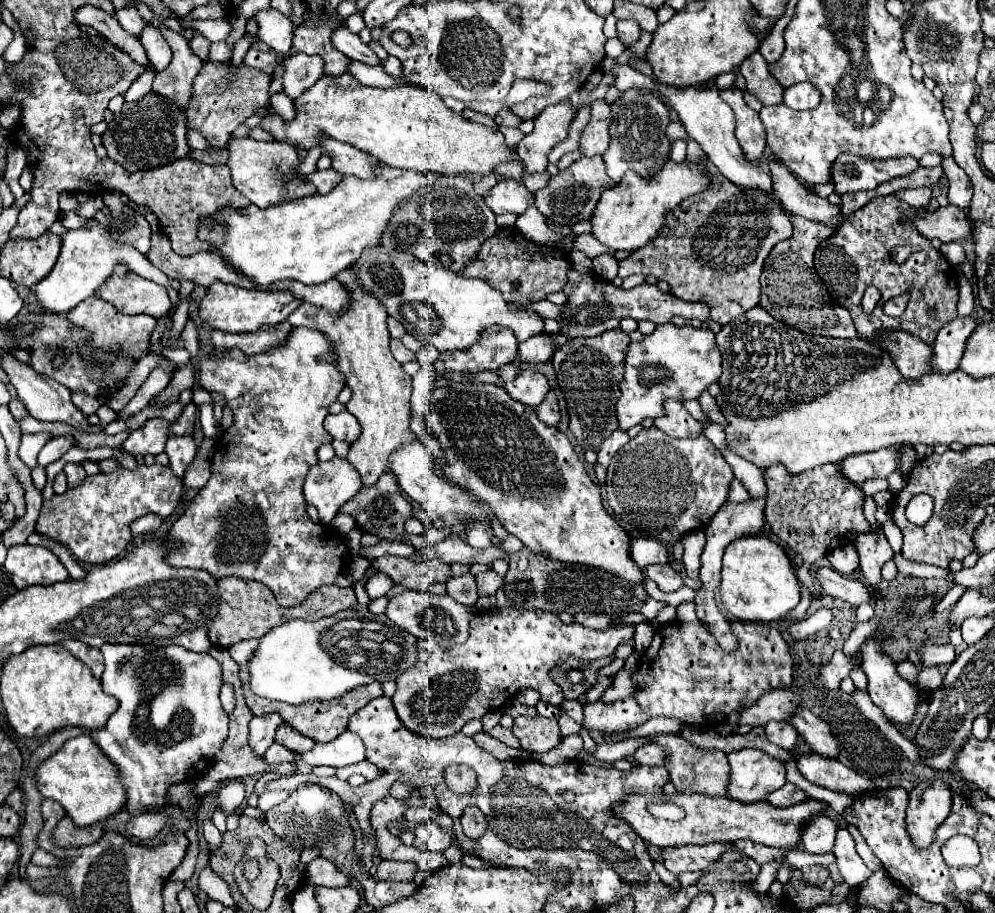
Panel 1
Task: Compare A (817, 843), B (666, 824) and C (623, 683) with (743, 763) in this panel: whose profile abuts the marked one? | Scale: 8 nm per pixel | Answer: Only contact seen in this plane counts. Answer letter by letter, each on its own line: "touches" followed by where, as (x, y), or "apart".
A: apart
B: touches (744, 801)
C: apart

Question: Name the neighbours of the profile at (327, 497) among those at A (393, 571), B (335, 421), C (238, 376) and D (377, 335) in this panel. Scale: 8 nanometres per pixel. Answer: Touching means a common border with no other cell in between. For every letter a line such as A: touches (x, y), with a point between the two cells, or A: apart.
A: apart
B: apart
C: touches (304, 481)
D: touches (352, 466)

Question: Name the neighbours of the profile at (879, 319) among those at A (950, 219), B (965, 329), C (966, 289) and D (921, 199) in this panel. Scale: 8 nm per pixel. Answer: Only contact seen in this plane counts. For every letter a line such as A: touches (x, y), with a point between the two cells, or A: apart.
A: touches (918, 230)
B: touches (942, 327)
C: touches (958, 294)
D: touches (905, 202)

